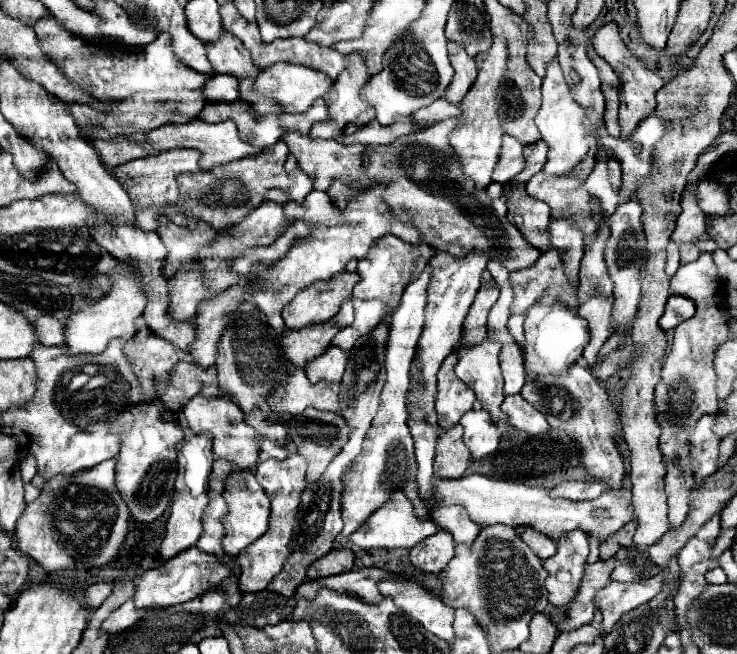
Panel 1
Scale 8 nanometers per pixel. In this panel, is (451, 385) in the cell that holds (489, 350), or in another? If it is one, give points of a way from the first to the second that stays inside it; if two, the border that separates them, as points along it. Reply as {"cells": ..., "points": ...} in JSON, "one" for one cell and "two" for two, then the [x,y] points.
{"cells":"two","points":[[456,351],[459,355],[459,361],[454,371],[471,390],[475,391],[478,398],[477,404]]}

